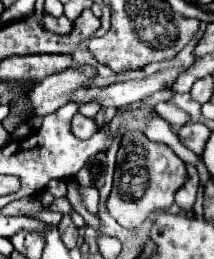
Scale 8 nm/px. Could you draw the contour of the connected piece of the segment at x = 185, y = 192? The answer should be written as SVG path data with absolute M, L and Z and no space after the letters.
M190 163L186 165L186 169L188 169L188 181L186 185L182 185L182 189L178 189L174 199L186 213L192 213L192 205L196 201L196 191L198 191L198 173L196 167Z

